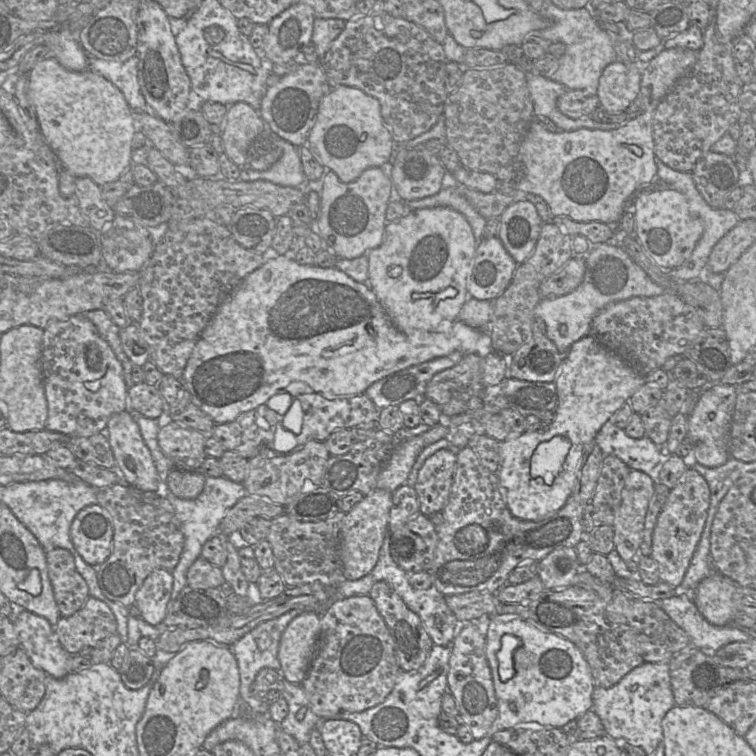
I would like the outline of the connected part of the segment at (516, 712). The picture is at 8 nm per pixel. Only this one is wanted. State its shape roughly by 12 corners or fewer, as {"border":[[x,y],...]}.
{"border":[[494,615],[486,657],[498,701],[488,735],[561,728],[593,707],[568,639]]}

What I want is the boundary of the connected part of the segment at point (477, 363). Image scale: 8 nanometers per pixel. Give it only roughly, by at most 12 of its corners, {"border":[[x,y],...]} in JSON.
{"border":[[463,356],[424,397],[444,417],[483,406],[483,360]]}

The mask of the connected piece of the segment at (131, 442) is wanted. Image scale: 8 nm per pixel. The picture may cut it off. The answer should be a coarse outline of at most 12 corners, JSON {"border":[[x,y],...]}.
{"border":[[129,411],[104,433],[116,469],[130,486],[160,492],[151,452]]}

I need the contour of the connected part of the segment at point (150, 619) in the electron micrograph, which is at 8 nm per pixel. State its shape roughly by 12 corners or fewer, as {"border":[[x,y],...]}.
{"border":[[157,568],[135,595],[141,618],[162,627],[172,571]]}

